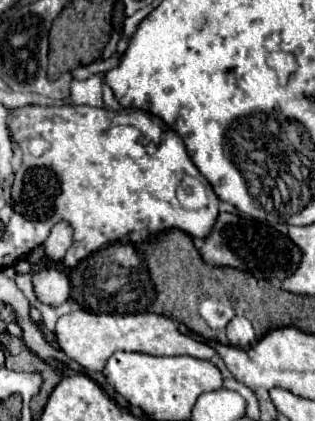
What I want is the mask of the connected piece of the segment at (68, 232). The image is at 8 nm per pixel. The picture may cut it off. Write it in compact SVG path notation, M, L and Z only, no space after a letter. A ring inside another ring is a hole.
M66 221L56 223L44 245L46 245L46 255L50 259L62 259L72 245L72 227L70 227L70 223L66 223Z

